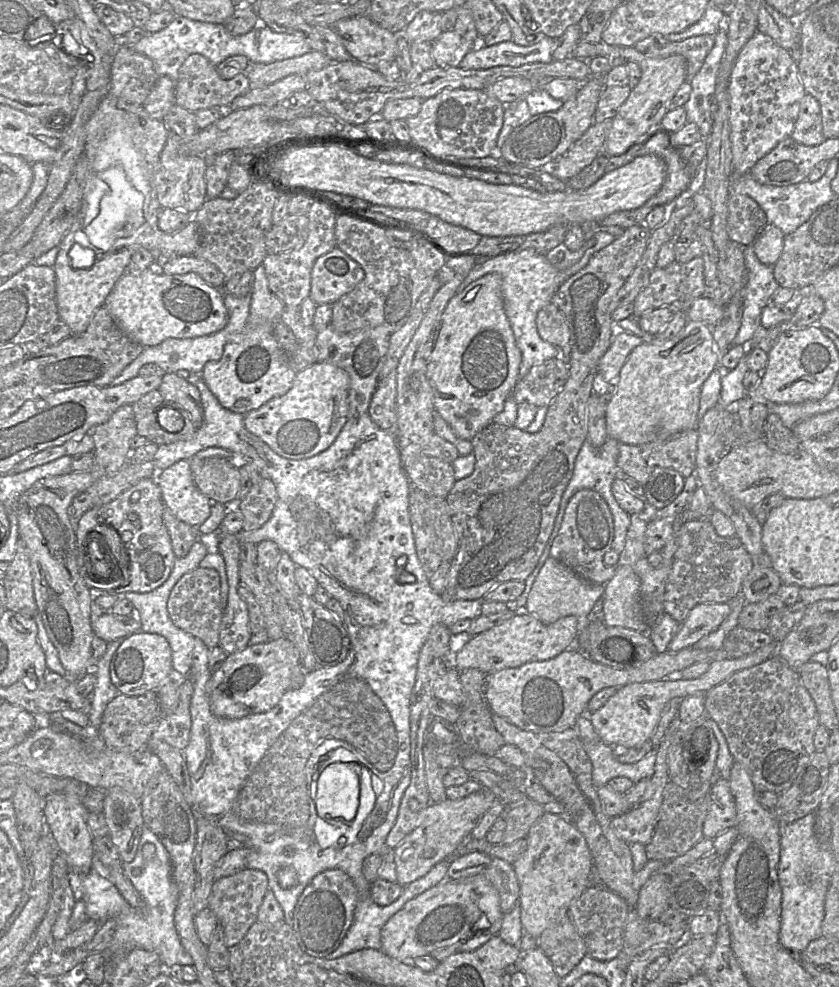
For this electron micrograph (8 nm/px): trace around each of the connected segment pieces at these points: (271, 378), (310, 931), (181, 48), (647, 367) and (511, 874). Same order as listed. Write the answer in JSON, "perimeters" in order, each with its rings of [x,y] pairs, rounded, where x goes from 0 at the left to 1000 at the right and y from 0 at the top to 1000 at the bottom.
{"perimeters":[[[[309,268],[302,277],[298,317],[290,335],[268,350],[263,364],[247,367],[240,377],[242,386],[261,408],[267,413],[290,420],[308,414],[327,403],[340,400],[348,393],[354,380],[343,360],[325,337],[327,328],[334,325],[340,308],[322,295],[315,270]]],[[[406,880],[378,886],[358,907],[348,929],[347,939],[362,967],[390,971],[410,952],[421,936],[428,906],[420,891]]],[[[210,16],[194,30],[175,33],[162,45],[154,47],[181,61],[190,78],[200,77],[207,82],[215,68],[228,55],[240,55],[259,68],[269,59],[279,56],[293,57],[299,65],[319,65],[355,58],[372,51],[362,39],[329,32],[311,22],[293,34],[277,35],[266,24],[232,21],[217,16]]],[[[824,324],[799,344],[788,349],[766,347],[756,353],[740,373],[734,398],[722,410],[725,442],[738,449],[763,451],[831,434],[836,393],[847,377],[857,370],[859,359],[853,352],[849,332],[837,326]]],[[[586,868],[585,876],[574,884],[594,903],[598,924],[607,925],[620,909],[619,892],[610,875]]]]}

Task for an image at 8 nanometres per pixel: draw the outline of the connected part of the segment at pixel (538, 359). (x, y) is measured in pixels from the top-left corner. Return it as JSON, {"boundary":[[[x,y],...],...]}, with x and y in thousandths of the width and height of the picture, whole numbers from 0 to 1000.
{"boundary":[[[720,234],[710,235],[707,241],[709,241],[709,247],[696,255],[688,266],[673,275],[665,274],[652,262],[651,258],[641,256],[636,252],[625,252],[572,262],[547,290],[546,295],[549,295],[564,285],[583,277],[597,279],[601,314],[609,328],[616,352],[622,360],[619,383],[628,379],[634,371],[667,361],[666,353],[647,344],[642,339],[639,327],[640,319],[644,314],[657,307],[659,299],[672,285],[697,271],[709,255],[725,249],[734,242],[733,239]]]}

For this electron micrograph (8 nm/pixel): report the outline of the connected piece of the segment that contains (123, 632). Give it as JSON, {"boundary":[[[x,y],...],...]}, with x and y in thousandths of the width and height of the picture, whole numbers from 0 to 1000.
{"boundary":[[[125,620],[108,630],[111,642],[124,649],[132,650],[149,646],[167,639],[167,630],[161,621],[155,623],[137,623]]]}

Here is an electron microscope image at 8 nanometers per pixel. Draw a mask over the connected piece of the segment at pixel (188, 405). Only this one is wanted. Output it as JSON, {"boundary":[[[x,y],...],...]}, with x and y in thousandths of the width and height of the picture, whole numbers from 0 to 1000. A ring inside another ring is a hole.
{"boundary":[[[194,378],[188,393],[197,404],[215,409],[225,417],[230,430],[236,434],[242,428],[242,412],[237,395],[223,384],[209,378]]]}

